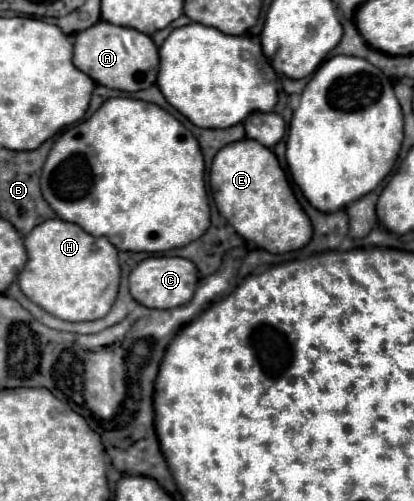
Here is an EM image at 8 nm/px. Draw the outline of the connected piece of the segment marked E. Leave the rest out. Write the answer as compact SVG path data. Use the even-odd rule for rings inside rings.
M244 138L224 146L212 162L210 192L218 212L236 232L272 254L300 250L312 238L312 222L302 210L276 154L260 142Z

